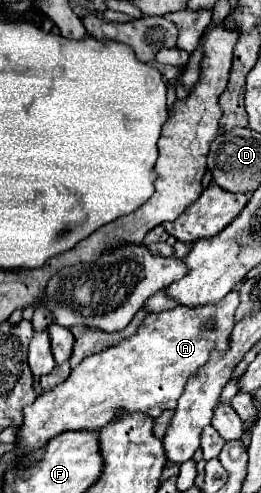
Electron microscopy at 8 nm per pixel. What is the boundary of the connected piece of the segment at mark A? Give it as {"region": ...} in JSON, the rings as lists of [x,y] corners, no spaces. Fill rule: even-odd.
{"region":[[[232,290],[224,296],[224,302],[216,306],[204,306],[200,310],[176,306],[166,312],[148,314],[132,338],[102,350],[100,354],[88,356],[60,386],[42,392],[32,406],[24,408],[24,424],[20,426],[16,444],[26,450],[20,456],[34,454],[34,460],[38,462],[50,438],[68,430],[96,432],[120,410],[144,412],[152,418],[158,418],[166,408],[174,410],[188,378],[196,376],[200,368],[208,364],[212,350],[220,354],[230,350],[238,302],[240,294]]]}

